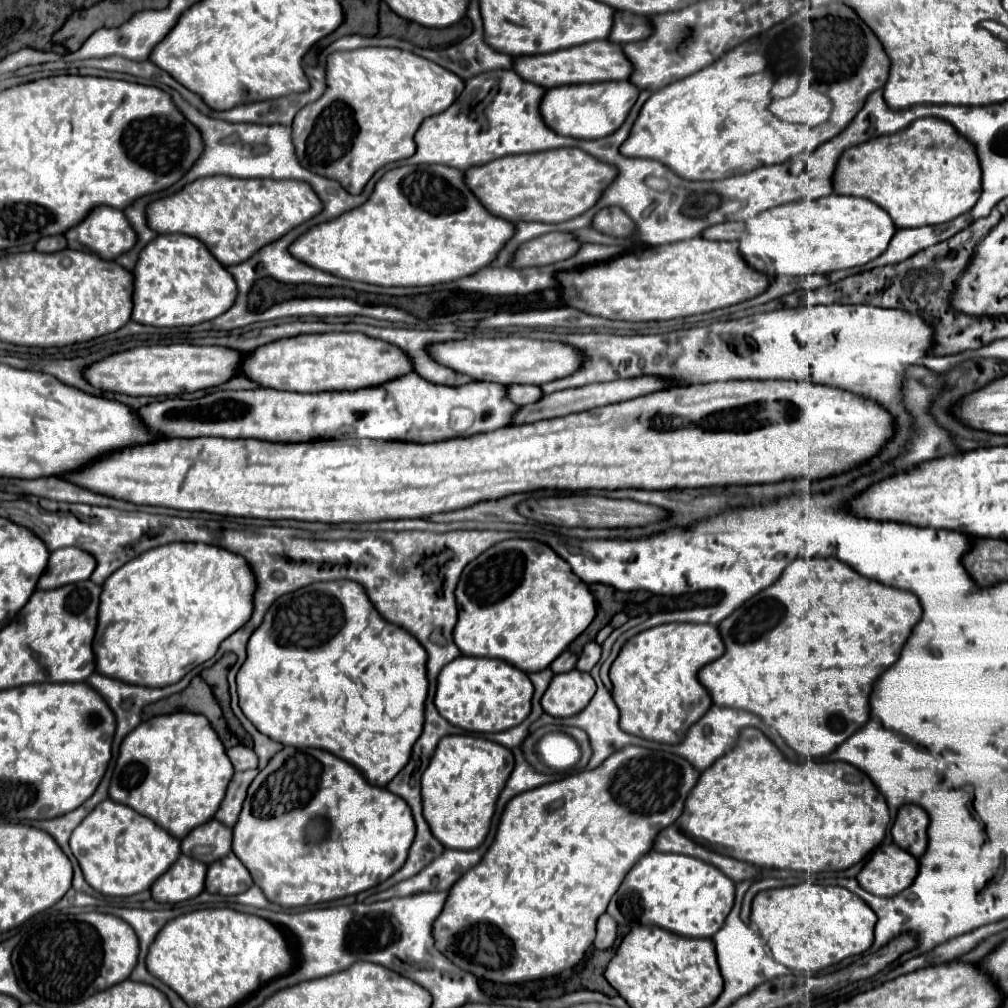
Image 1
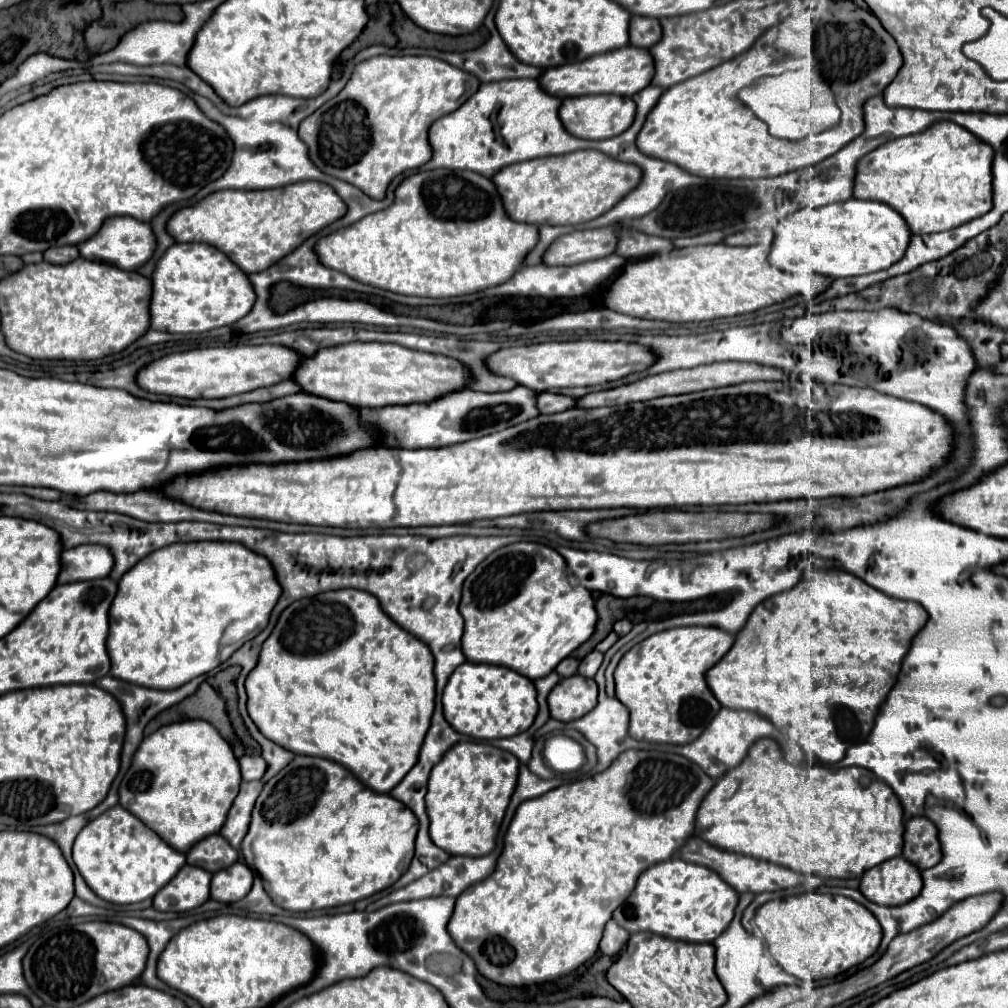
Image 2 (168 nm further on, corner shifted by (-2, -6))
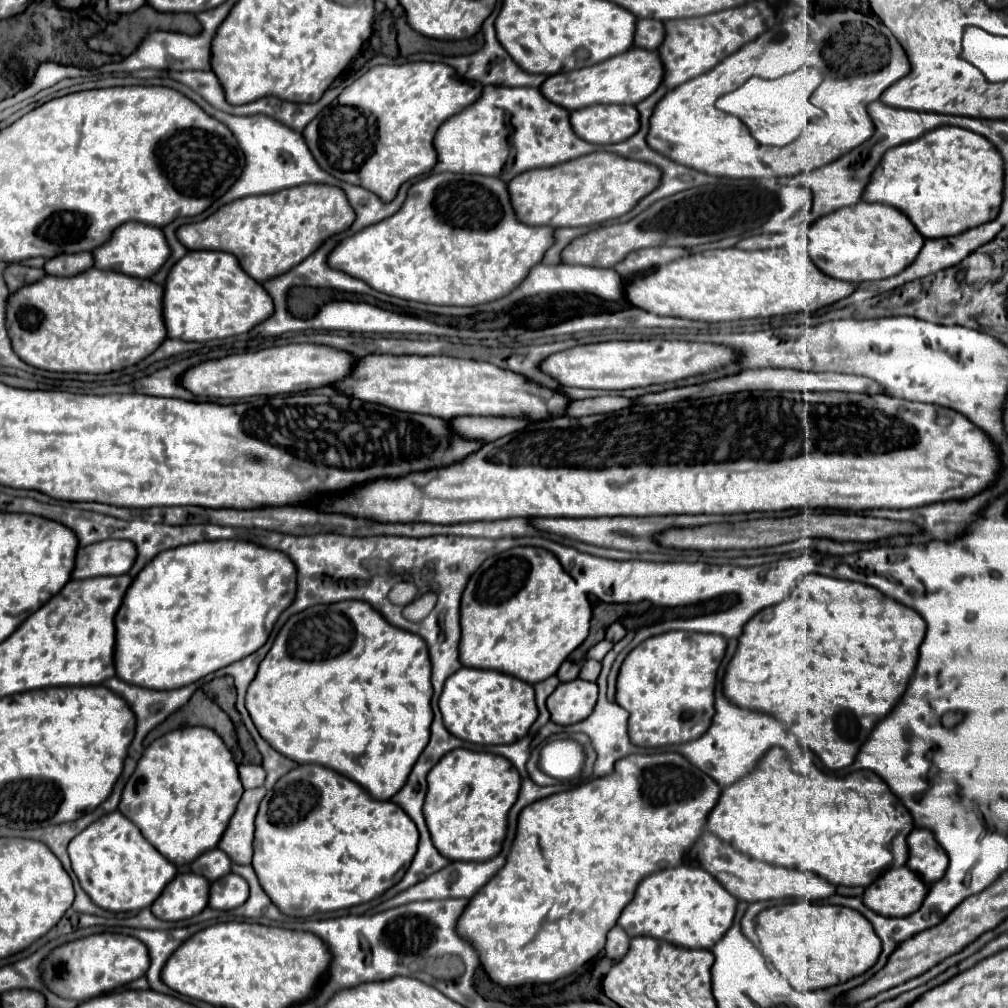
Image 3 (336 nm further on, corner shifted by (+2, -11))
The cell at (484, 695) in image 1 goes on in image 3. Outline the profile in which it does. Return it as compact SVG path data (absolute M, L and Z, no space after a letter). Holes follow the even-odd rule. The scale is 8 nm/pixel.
M460 668L446 680L438 704L450 734L458 736L460 740L484 746L512 744L524 738L538 718L534 688L514 676L496 670Z

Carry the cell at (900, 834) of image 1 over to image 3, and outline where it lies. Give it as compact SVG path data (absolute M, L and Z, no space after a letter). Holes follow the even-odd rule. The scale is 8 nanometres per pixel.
M914 828L908 836L908 846L910 846L910 858L906 866L918 876L922 876L922 880L928 886L938 882L946 874L948 856L930 830Z

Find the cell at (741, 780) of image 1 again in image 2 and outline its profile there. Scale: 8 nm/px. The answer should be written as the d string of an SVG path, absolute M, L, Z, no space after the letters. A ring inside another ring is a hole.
M758 739L750 747L746 759L738 767L726 771L706 793L696 815L696 831L704 841L724 851L776 863L802 875L852 879L862 877L870 867L900 855L904 823L898 797L872 771L862 767L826 765L804 765L800 769L784 761L774 739Z

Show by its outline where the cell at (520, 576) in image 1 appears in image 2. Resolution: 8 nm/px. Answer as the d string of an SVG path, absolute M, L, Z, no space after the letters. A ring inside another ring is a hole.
M512 543L486 557L468 575L462 589L462 651L466 659L474 663L492 663L514 669L532 681L552 673L562 659L566 659L594 633L598 621L598 613L594 609L594 599L590 591L584 585L580 587L574 576L578 579L572 569L568 569L568 563L560 553L540 543Z

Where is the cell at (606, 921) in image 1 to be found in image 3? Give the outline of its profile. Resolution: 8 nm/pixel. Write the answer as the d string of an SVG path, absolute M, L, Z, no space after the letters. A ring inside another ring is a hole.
M614 926L608 932L608 942L606 942L606 948L604 948L606 956L612 958L612 960L620 960L628 952L628 944L630 944L628 934L620 926Z

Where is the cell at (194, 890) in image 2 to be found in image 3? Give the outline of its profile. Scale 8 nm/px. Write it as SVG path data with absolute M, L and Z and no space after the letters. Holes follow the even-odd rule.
M194 872L178 874L152 904L152 914L160 920L186 920L208 906L210 882Z

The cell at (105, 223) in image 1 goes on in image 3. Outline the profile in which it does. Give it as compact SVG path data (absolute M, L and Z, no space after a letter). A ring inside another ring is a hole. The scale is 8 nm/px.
M126 222L126 224L118 226L114 230L112 238L106 244L102 244L100 248L96 248L92 254L96 260L96 268L100 268L100 270L114 270L114 272L122 272L128 276L136 276L136 278L150 278L168 260L170 246L166 242L162 228L148 226L142 222Z

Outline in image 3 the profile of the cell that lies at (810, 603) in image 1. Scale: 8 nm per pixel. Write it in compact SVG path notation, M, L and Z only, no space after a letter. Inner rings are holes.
M808 574L808 576L804 576L800 580L800 584L792 590L792 594L786 600L782 600L776 606L764 608L762 612L758 612L744 626L744 632L742 632L742 636L738 640L738 650L736 650L734 658L730 660L730 664L726 668L726 674L724 674L724 694L734 704L740 704L742 708L750 708L750 710L772 714L772 716L776 716L778 720L782 720L786 724L790 737L788 737L788 743L782 748L786 750L788 758L798 766L800 772L802 772L802 768L814 764L814 754L818 754L818 758L830 770L840 770L840 768L846 768L846 766L850 766L854 762L854 756L858 754L858 748L866 742L866 738L870 736L872 728L884 716L888 716L888 712L892 712L892 708L898 704L900 696L908 688L908 682L910 682L910 678L914 674L914 668L916 668L918 648L920 648L920 644L924 640L924 632L926 632L926 622L916 610L900 604L898 600L894 600L890 596L884 596L876 588L860 584L860 582L852 582L852 580L838 580L838 578L830 578L830 576Z

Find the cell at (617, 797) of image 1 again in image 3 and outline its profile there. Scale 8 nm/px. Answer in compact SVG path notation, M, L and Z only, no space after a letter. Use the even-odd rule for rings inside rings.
M660 752L660 754L630 754L622 760L616 762L614 772L596 780L590 780L574 790L568 792L560 792L560 794L552 794L548 798L542 798L530 806L526 806L518 818L518 830L516 830L516 840L514 840L514 848L508 856L508 862L504 864L504 868L470 900L470 904L466 906L466 910L462 912L460 920L458 920L458 932L460 936L464 936L468 942L474 944L474 948L480 954L482 966L486 968L488 976L500 984L500 986L520 986L526 982L554 982L558 978L564 978L572 972L576 972L580 966L584 966L588 960L592 960L606 944L606 934L610 928L616 926L624 906L634 898L636 886L640 884L642 878L646 878L652 872L658 872L662 868L668 866L680 866L686 852L690 850L690 846L700 838L706 818L712 812L714 804L720 798L722 788L710 780L710 776L706 776L704 772L698 772L698 768L694 768L694 764L690 764L682 754L678 752Z

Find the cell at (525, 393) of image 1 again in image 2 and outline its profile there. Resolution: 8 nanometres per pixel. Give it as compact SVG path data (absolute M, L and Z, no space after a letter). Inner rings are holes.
M538 393L536 407L540 413L558 413L564 409L572 409L574 399L566 395L556 395L556 393Z

